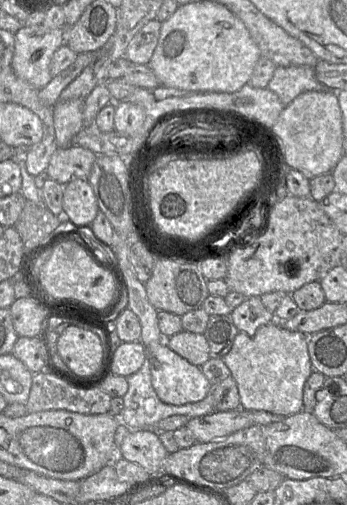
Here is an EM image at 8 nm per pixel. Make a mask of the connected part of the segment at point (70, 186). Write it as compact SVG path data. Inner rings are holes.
M73 179L65 186L63 217L76 227L88 227L95 219L99 206L87 179Z

